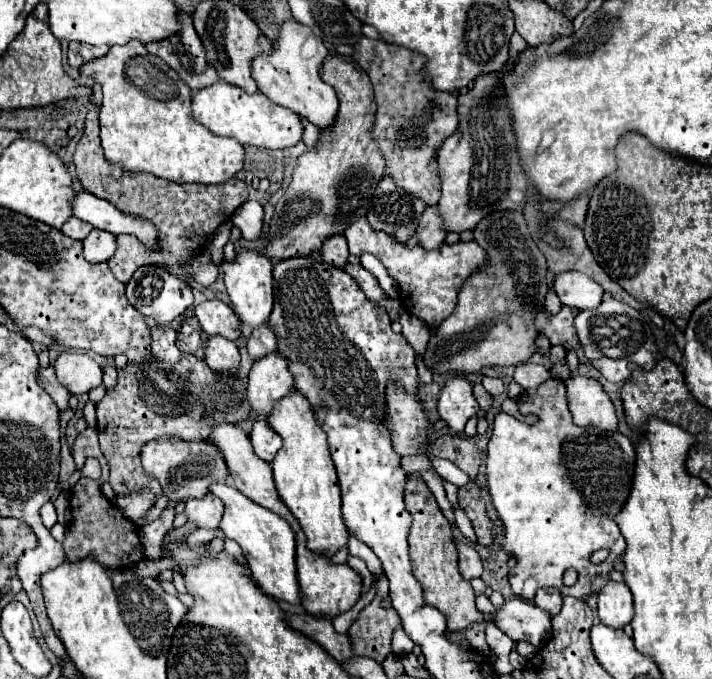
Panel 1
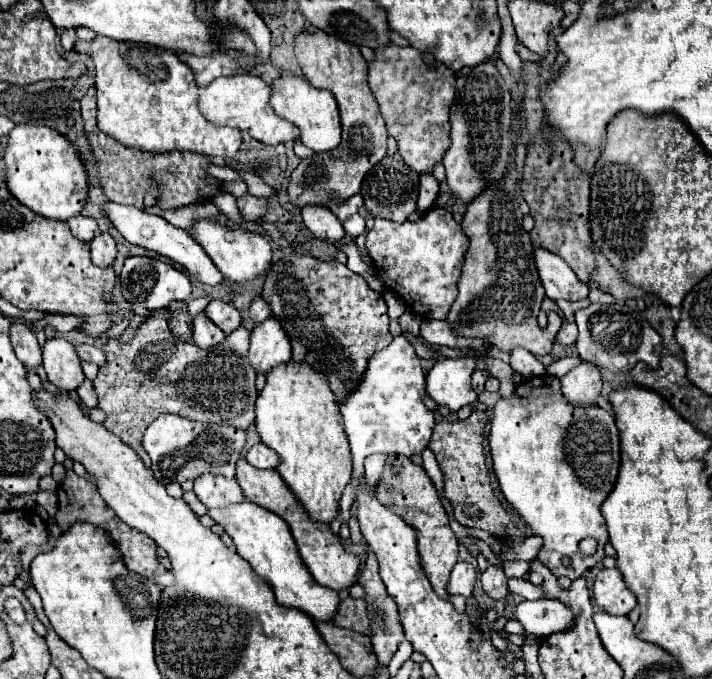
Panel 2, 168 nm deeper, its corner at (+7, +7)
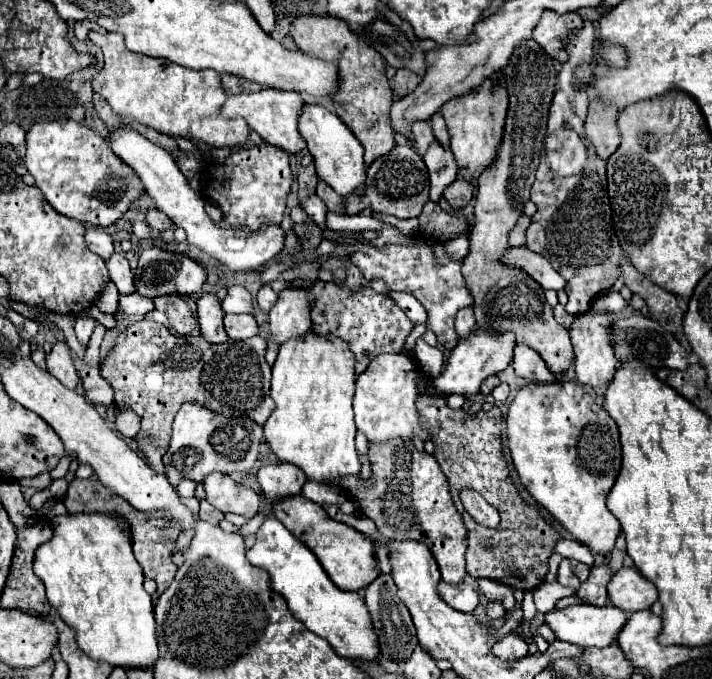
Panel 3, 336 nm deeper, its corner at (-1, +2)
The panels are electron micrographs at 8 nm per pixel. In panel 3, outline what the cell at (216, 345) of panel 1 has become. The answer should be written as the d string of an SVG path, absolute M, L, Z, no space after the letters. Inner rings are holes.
M206 292L198 298L196 304L198 304L198 322L200 322L200 328L202 328L202 336L212 344L226 342L228 334L226 334L224 324L222 324L224 310L222 310L218 296Z

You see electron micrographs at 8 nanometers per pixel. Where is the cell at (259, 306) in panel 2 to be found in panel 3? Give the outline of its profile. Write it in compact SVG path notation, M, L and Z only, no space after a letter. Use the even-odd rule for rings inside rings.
M264 284L256 296L256 302L258 302L260 310L264 310L264 312L268 312L276 300L278 300L278 294L270 288L270 284Z

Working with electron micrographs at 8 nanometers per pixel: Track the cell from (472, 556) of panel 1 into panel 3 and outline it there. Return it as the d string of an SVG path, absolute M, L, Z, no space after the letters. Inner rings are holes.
M466 582L446 586L446 592L438 592L438 594L450 608L454 608L458 612L472 612L478 606L478 600L480 600L476 588L466 584Z

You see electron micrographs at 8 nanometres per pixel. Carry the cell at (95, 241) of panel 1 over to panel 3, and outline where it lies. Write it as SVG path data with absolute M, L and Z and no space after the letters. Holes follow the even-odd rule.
M118 252L112 254L112 258L106 262L106 266L108 266L108 272L110 272L110 280L116 284L120 294L136 292L134 274L132 274L132 268L130 268L128 260L124 258L124 254L118 254Z

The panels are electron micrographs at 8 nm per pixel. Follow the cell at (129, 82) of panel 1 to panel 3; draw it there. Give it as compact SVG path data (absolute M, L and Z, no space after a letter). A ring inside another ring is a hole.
M90 32L90 40L104 52L104 68L94 76L94 92L104 96L108 104L154 130L170 132L178 138L204 140L216 148L230 146L238 148L248 138L248 124L240 118L224 120L220 108L226 102L226 90L220 82L220 74L214 70L190 70L168 60L148 58L134 54L124 46L122 34L98 34Z

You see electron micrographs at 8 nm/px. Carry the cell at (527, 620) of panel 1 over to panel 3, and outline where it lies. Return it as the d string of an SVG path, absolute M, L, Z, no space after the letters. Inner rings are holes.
M576 604L576 606L566 606L560 610L552 610L546 614L546 624L556 632L558 640L580 644L580 646L610 646L616 644L616 634L620 634L620 626L628 620L628 614L624 614L620 608L608 604L608 606L592 606L592 604Z

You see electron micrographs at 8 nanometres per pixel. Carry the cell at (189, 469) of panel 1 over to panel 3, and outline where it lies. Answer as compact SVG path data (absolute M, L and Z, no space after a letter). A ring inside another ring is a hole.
M186 402L174 418L172 444L162 458L166 466L166 476L170 484L176 486L182 478L202 482L212 472L246 472L256 462L262 438L262 426L252 422L250 418L224 418L222 414L216 414L206 406L200 406L198 402Z

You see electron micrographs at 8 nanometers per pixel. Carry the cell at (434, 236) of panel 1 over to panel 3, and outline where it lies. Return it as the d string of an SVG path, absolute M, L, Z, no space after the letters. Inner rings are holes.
M438 140L428 148L424 154L424 162L430 172L430 200L438 202L442 196L442 190L456 178L458 166L454 160L452 150L444 148Z

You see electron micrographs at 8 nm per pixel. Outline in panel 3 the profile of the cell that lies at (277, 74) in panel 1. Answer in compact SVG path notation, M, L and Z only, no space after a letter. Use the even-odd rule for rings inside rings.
M304 106L298 122L298 130L302 138L308 142L308 152L314 158L316 174L320 180L324 180L328 186L332 186L340 196L348 194L364 194L364 182L366 182L366 164L362 160L362 144L356 140L356 136L348 130L348 126L332 112L328 112L324 106Z

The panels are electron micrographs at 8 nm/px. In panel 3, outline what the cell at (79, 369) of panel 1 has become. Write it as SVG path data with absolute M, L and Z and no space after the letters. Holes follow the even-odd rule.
M56 342L52 346L52 350L46 354L46 368L66 388L70 388L70 390L76 388L76 384L78 384L80 378L78 378L78 372L74 368L74 364L72 364L68 346L64 342Z

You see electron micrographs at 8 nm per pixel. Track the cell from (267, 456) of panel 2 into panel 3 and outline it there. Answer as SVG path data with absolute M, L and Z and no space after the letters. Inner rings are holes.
M274 462L258 470L258 482L262 486L264 496L274 504L284 498L302 494L306 478L298 466L288 462Z

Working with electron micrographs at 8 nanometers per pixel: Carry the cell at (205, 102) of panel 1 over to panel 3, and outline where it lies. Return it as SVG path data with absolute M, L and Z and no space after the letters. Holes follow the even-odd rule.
M262 88L260 92L244 92L230 96L226 104L222 106L222 116L232 118L244 118L252 130L256 130L268 144L278 146L290 154L298 154L306 148L304 138L298 132L298 116L304 108L304 100L298 92L284 92L274 88Z

